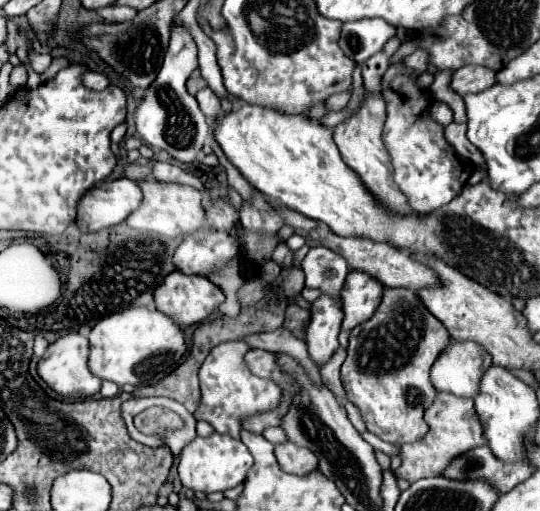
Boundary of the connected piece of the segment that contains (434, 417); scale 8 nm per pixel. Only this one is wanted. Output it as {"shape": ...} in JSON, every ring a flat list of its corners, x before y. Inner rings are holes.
{"shape":[[437,392,435,404,425,412,425,422,429,422,429,432,421,442,413,442,413,444,405,444,401,446,401,468,395,470,395,474,399,478,405,478,407,482,415,482,421,478,429,478,429,476,439,476,443,472,443,468,459,454,475,448,475,446,483,446,485,438,481,432,481,424,477,420,477,412,473,408,471,400,465,398,457,398,445,392]]}

